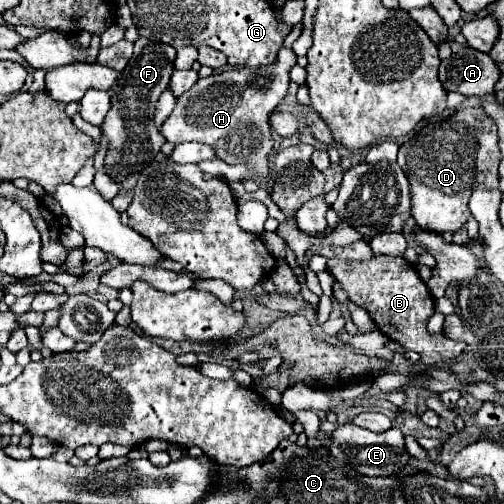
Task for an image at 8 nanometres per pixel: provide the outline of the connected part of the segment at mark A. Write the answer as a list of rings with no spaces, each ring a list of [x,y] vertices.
[[[451,42],[453,56],[439,66],[439,80],[447,92],[455,90],[465,96],[487,96],[501,78],[497,64],[489,54],[477,52],[465,44]]]

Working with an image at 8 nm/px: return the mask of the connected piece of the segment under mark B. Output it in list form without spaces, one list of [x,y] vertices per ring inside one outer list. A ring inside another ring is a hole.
[[[373,256],[365,262],[345,262],[333,258],[327,262],[327,270],[343,286],[349,300],[369,312],[377,328],[389,340],[399,342],[407,350],[419,352],[423,364],[443,364],[457,358],[465,350],[463,342],[455,342],[443,334],[429,334],[427,322],[435,312],[435,302],[427,290],[427,284],[419,278],[417,268],[405,258]]]

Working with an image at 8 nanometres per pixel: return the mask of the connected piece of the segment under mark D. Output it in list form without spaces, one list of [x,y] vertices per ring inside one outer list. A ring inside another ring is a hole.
[[[483,106],[477,108],[461,108],[453,116],[433,122],[423,126],[411,140],[401,144],[399,148],[399,158],[397,164],[401,170],[407,174],[413,190],[413,218],[417,220],[419,228],[429,230],[429,232],[457,232],[461,230],[467,220],[471,218],[469,212],[469,196],[473,192],[475,184],[489,184],[491,190],[497,188],[499,176],[497,176],[497,166],[501,162],[501,152],[497,146],[497,124],[491,116],[485,114]]]

